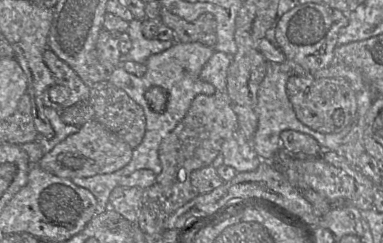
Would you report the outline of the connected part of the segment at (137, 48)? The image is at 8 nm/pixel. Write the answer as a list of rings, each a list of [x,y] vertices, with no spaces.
[[[138,19],[129,22],[127,33],[130,36],[132,47],[127,54],[121,54],[121,65],[125,61],[145,64],[151,55],[168,50],[175,44],[174,40],[161,41],[158,38],[146,38],[142,31],[142,22]]]

